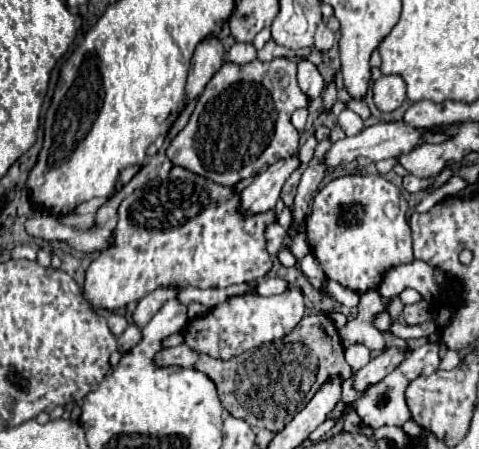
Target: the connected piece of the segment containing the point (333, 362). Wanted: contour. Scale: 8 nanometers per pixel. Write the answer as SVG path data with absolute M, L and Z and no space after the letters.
M314 313L304 317L296 329L284 339L270 345L256 347L228 361L214 359L206 353L198 353L188 345L162 349L156 355L158 365L180 365L206 373L216 389L224 409L238 419L244 419L252 427L266 427L280 431L298 411L302 411L314 393L330 381L332 375L344 375L344 381L352 377L352 367L344 361L344 347L328 313Z

